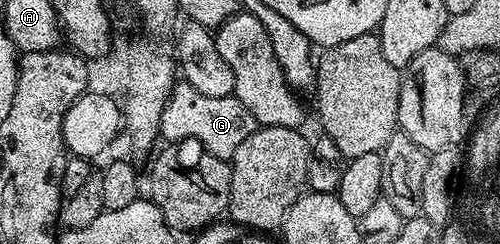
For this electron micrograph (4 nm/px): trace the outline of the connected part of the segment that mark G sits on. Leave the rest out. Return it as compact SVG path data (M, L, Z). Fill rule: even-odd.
M180 80L172 89L170 100L166 100L160 121L160 138L168 144L179 144L193 138L215 158L231 160L234 152L238 152L238 144L242 144L257 126L254 116L250 116L248 109L235 96L202 96L198 88Z

